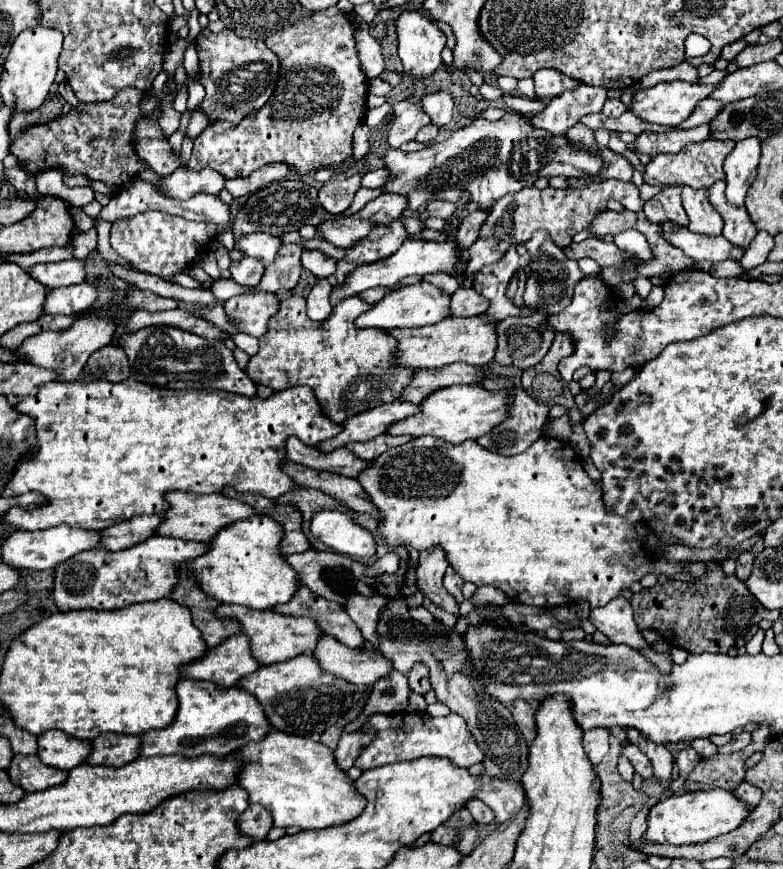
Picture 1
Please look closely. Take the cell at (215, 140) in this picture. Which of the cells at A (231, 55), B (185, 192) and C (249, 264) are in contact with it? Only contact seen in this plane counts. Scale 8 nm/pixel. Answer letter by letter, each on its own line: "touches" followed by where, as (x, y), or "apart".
A: touches (269, 96)
B: touches (207, 168)
C: apart

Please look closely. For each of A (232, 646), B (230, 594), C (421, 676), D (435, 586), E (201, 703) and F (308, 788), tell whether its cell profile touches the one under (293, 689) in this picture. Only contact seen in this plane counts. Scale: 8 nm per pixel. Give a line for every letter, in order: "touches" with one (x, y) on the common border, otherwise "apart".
A: touches (249, 674)
B: apart
C: apart
D: apart
E: touches (259, 703)
F: touches (294, 734)

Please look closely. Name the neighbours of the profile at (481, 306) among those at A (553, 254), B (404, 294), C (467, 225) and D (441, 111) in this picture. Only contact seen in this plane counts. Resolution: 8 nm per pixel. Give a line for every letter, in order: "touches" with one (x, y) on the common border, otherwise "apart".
A: touches (481, 295)
B: touches (449, 306)
C: apart
D: apart

